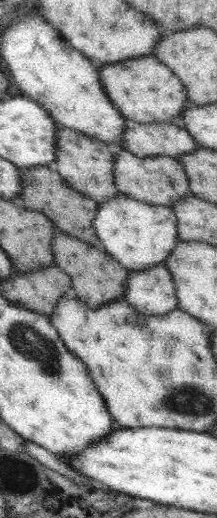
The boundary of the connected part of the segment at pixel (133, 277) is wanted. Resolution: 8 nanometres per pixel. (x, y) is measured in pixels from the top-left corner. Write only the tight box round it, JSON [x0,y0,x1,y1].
[123,264,178,316]

